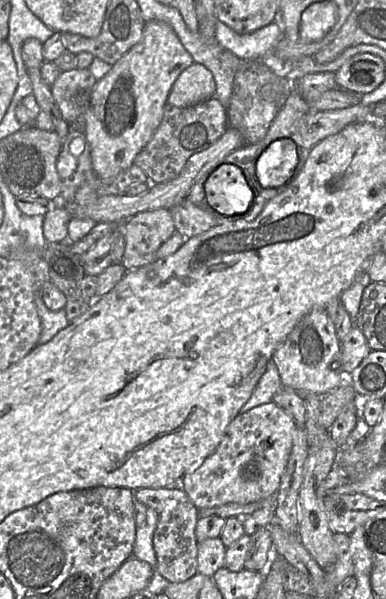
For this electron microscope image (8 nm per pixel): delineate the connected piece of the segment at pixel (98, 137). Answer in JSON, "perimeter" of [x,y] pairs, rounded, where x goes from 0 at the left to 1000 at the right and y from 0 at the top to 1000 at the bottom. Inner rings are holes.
{"perimeter":[[[396,33],[376,38],[360,70],[290,109],[264,132],[249,135],[212,202],[233,242],[241,284],[269,306],[288,306],[347,274],[350,262],[391,234],[420,202],[425,179],[451,137],[500,105],[497,93],[446,45],[427,37]]]}

